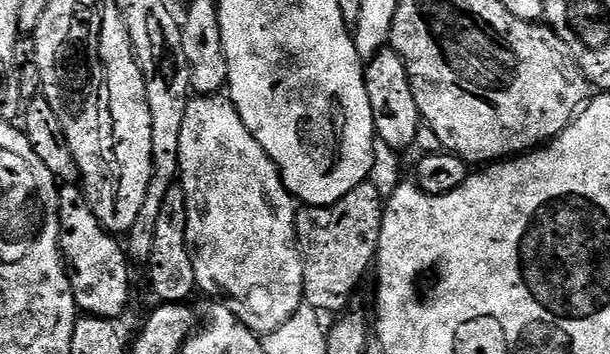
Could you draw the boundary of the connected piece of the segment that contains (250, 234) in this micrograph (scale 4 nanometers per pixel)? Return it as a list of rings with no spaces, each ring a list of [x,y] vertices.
[[[191,97],[180,128],[178,173],[188,199],[196,280],[223,290],[236,307],[240,321],[255,334],[265,336],[276,332],[304,302],[304,266],[296,229],[296,199],[282,182],[277,164],[242,123],[240,112],[229,97]]]

